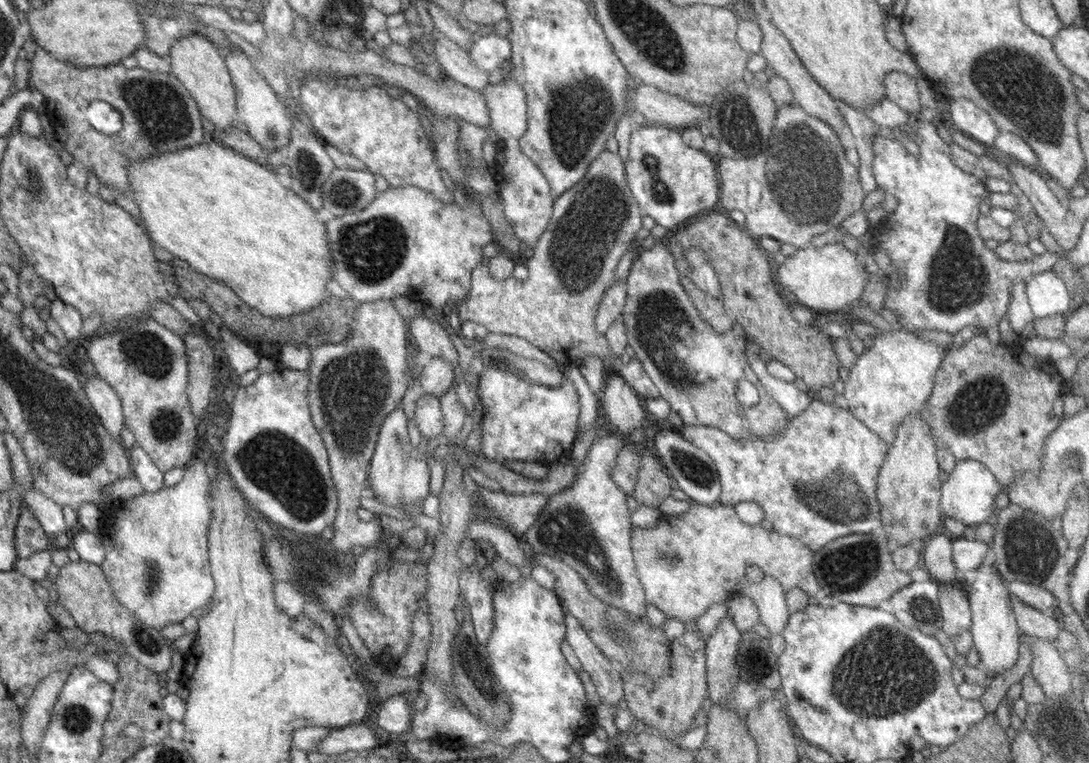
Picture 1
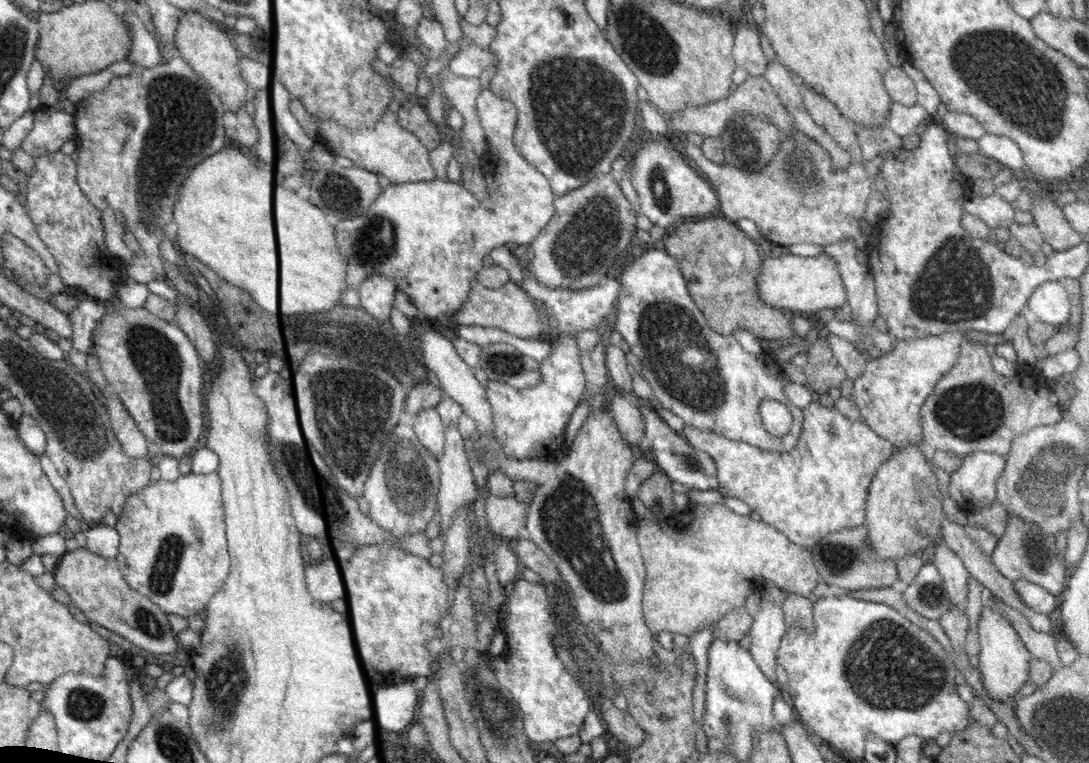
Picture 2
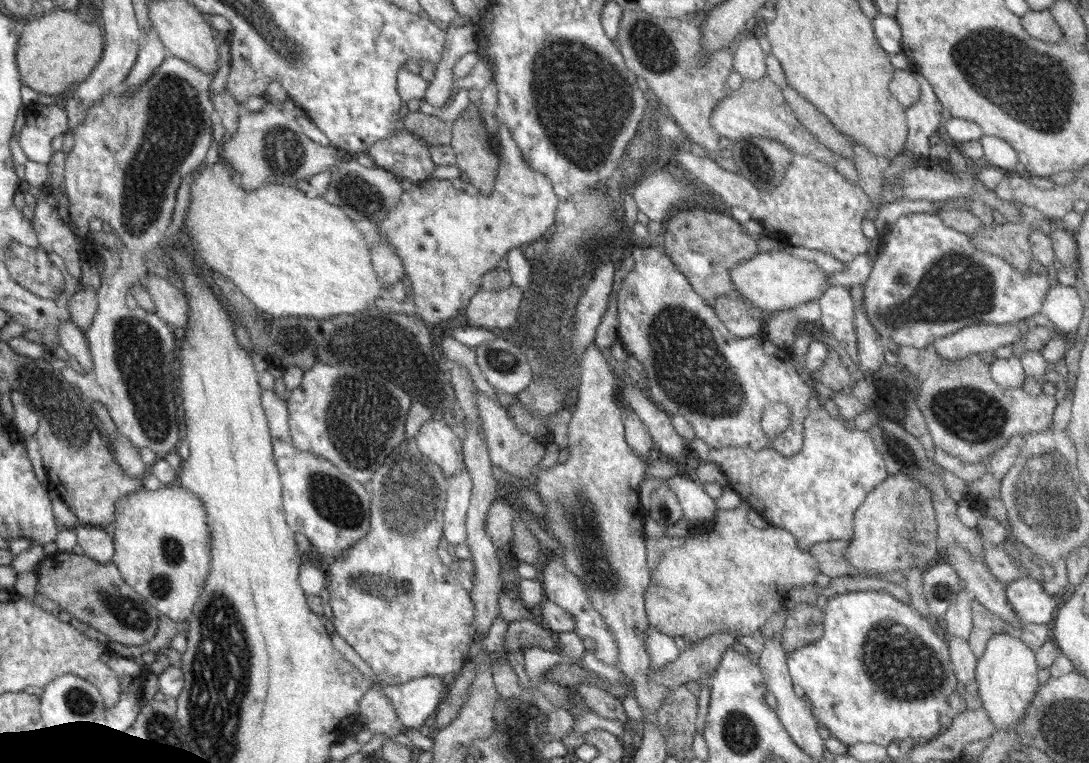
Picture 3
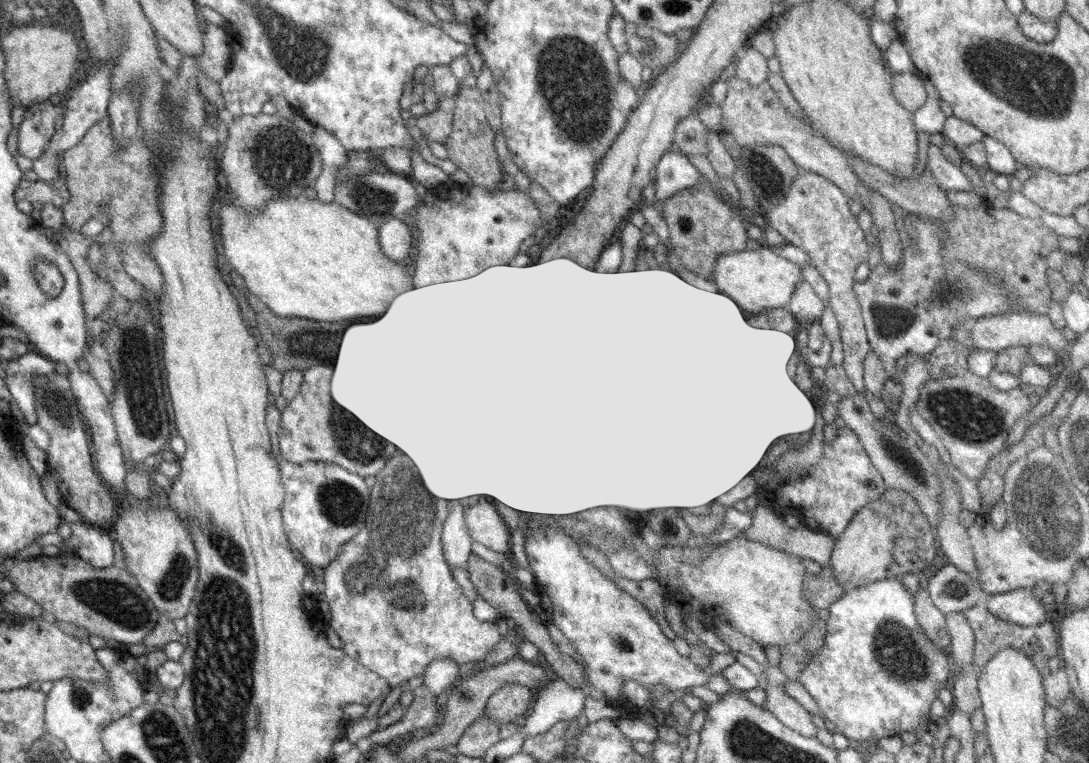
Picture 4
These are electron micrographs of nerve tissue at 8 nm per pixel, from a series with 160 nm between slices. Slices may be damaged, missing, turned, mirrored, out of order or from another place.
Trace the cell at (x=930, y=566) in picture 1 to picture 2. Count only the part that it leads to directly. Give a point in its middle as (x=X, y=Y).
(x=957, y=579)

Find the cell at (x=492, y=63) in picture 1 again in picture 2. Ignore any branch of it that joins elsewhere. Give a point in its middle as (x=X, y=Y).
(x=471, y=61)

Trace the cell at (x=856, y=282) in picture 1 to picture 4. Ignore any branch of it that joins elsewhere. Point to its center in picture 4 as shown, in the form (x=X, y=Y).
(x=759, y=281)

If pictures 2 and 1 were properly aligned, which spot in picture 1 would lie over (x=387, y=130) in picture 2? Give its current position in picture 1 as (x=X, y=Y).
(x=393, y=127)

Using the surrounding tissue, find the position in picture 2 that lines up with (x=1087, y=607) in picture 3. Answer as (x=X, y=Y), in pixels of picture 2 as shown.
(x=1086, y=607)

